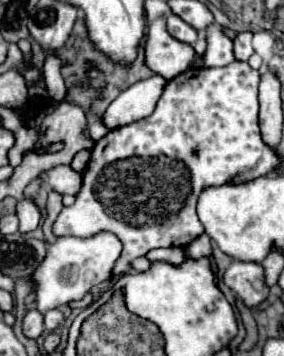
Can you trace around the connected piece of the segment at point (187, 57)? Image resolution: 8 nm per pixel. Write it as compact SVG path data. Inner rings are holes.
M165 17L151 21L145 45L145 63L163 79L173 79L187 71L195 59L191 45L177 41L165 29Z

